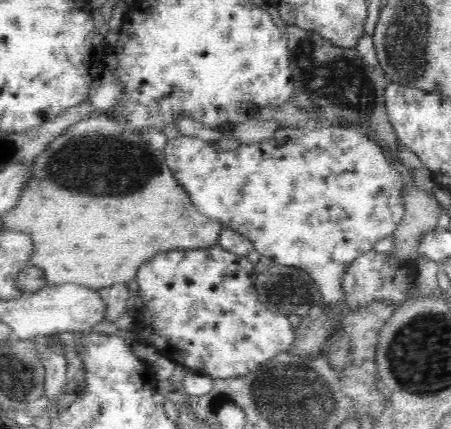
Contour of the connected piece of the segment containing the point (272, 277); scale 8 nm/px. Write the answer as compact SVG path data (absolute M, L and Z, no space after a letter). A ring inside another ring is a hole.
M264 256L255 266L255 272L257 274L255 287L259 301L279 316L297 314L305 317L311 306L321 304L322 295L316 281L301 267L283 266Z

